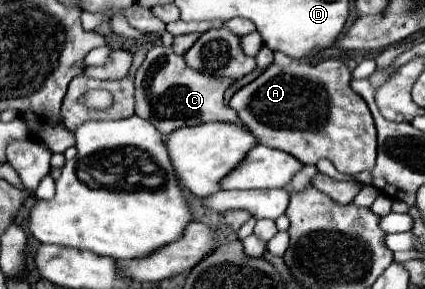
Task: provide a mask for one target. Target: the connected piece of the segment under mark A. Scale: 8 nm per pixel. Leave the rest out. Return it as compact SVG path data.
M274 53L272 65L232 95L230 107L234 107L258 143L286 151L300 163L314 165L318 159L326 157L346 175L356 175L374 167L374 119L366 101L350 89L350 69L340 59L314 65L284 53Z

